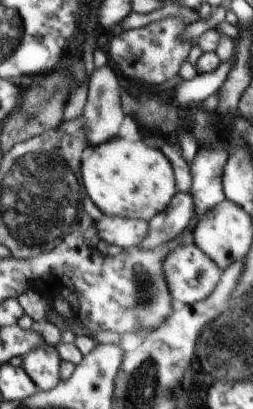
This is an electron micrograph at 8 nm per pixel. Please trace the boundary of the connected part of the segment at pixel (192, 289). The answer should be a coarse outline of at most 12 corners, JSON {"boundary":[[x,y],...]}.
{"boundary":[[197,245],[163,257],[164,280],[179,303],[207,298],[219,266]]}

